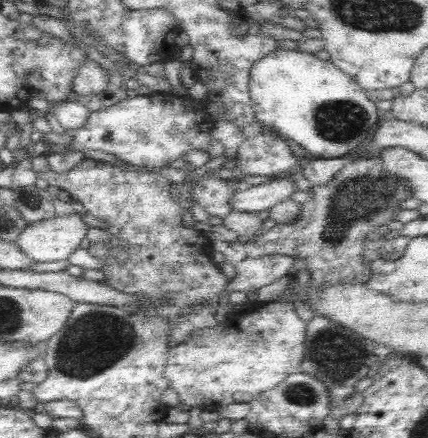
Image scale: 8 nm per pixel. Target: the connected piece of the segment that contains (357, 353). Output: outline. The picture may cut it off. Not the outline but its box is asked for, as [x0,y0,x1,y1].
[300,310,379,414]

